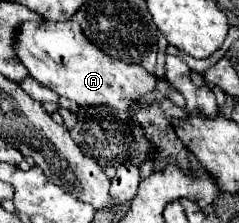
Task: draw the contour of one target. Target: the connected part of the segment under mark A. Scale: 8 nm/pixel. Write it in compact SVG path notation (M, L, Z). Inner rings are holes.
M72 20L24 22L18 32L20 38L16 40L16 52L30 76L78 106L110 106L116 110L128 110L132 102L152 92L156 86L156 78L142 66L120 62L102 50L96 50Z

